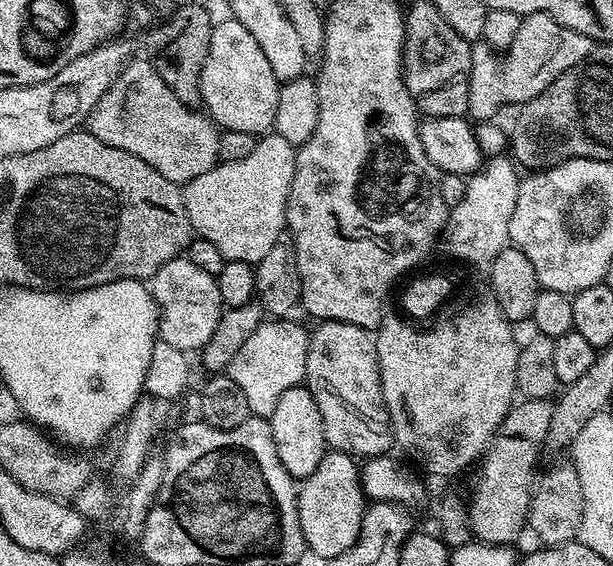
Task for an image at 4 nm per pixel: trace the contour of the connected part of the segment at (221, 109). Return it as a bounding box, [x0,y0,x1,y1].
[201,20,282,135]

